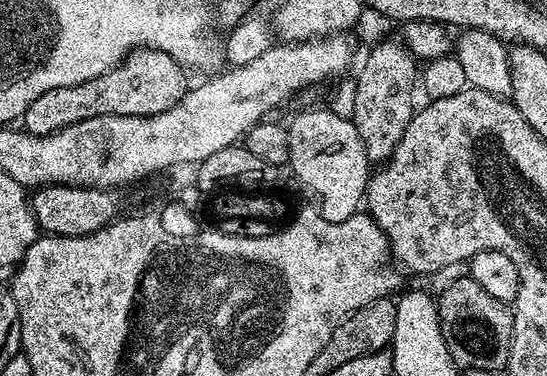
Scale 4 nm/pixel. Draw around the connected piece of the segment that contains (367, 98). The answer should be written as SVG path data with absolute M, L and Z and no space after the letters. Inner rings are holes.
M399 39L384 40L369 50L354 79L352 125L358 130L358 138L362 138L369 161L379 166L394 154L398 142L402 142L402 134L406 134L406 126L412 121L412 91L418 88L418 61Z

